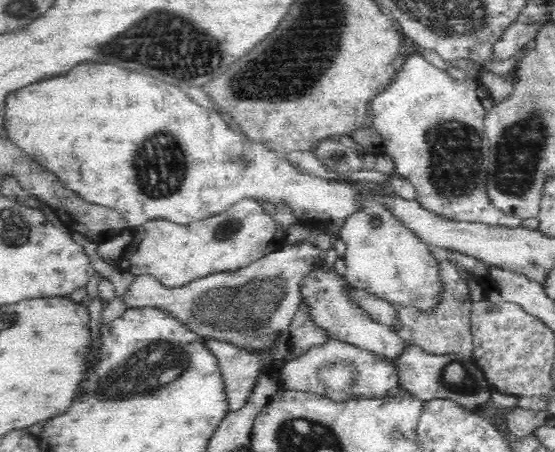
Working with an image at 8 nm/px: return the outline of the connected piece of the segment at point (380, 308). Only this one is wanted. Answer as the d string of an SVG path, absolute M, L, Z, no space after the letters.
M351 288L353 301L361 305L370 314L370 318L379 325L395 330L400 326L399 311L386 300L381 300L359 288Z

